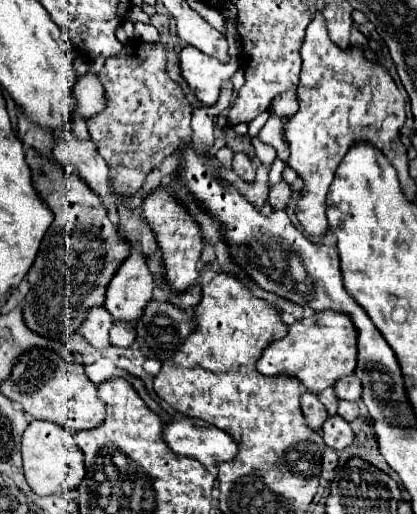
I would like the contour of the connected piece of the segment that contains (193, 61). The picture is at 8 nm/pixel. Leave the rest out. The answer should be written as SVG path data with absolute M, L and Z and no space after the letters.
M226 17L224 21L224 27L226 27L226 39L228 39L228 45L230 45L230 59L228 61L218 61L210 55L202 55L200 49L192 47L192 45L186 45L182 51L180 51L180 69L182 69L182 75L186 79L186 83L190 85L190 89L194 91L194 95L198 97L198 101L202 101L202 105L210 107L218 101L220 97L220 91L222 91L222 83L224 81L230 81L232 75L240 69L242 65L242 41L240 41L240 33L238 33L238 17Z

